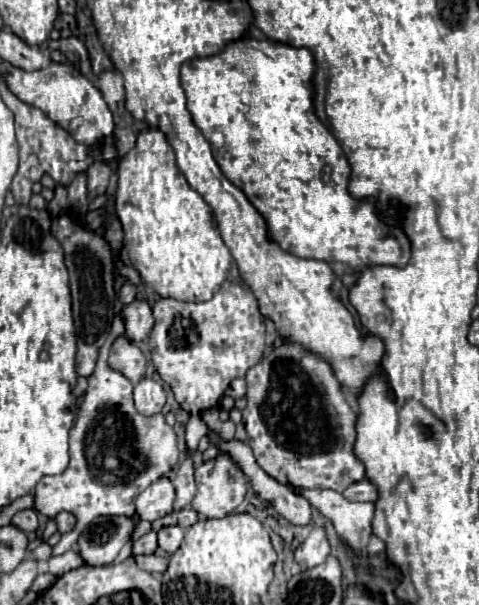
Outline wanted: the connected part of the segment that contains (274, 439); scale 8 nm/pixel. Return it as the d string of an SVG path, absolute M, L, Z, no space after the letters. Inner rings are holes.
M284 342L274 348L272 354L264 356L254 368L250 368L246 382L248 406L242 412L242 422L248 432L248 446L252 448L254 458L262 470L266 470L278 482L290 484L294 488L332 488L336 492L342 492L350 484L364 478L364 468L352 454L356 414L346 404L346 408L342 406L342 418L338 416L338 400L344 400L340 382L336 380L332 366L320 354L306 350L298 342Z

